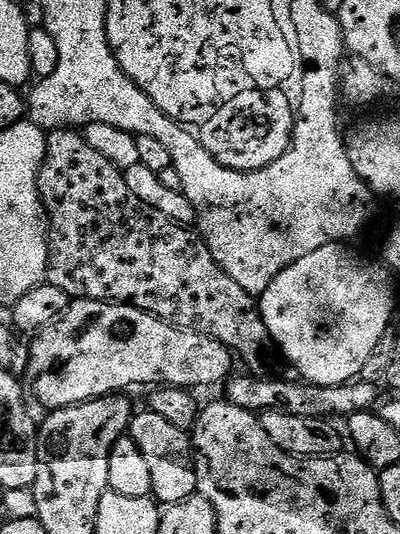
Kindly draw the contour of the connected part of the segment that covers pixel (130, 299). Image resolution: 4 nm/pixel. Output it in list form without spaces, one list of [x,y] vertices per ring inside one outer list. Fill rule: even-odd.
[[[61,128],[51,131],[48,134],[44,163],[38,176],[38,189],[40,189],[40,200],[44,204],[46,233],[48,235],[47,285],[53,286],[54,288],[62,288],[62,292],[66,292],[69,299],[72,300],[118,302],[121,306],[133,306],[139,310],[144,310],[147,314],[153,314],[156,318],[161,318],[162,321],[169,322],[171,326],[179,326],[183,331],[193,330],[199,334],[217,338],[221,344],[227,346],[232,351],[233,355],[239,361],[241,358],[242,361],[249,362],[252,366],[258,365],[267,356],[268,346],[270,350],[268,329],[262,320],[259,301],[250,292],[246,292],[246,288],[242,288],[242,284],[237,284],[220,267],[218,260],[214,260],[208,243],[204,241],[199,233],[193,232],[192,235],[188,235],[190,233],[189,227],[180,226],[176,222],[171,222],[166,216],[162,216],[162,212],[158,212],[154,208],[142,204],[142,200],[138,200],[138,196],[134,196],[134,192],[130,192],[130,188],[126,188],[124,171],[118,169],[110,160],[106,160],[106,156],[102,156],[99,145],[92,143],[91,146],[80,134],[83,133],[76,128]]]

